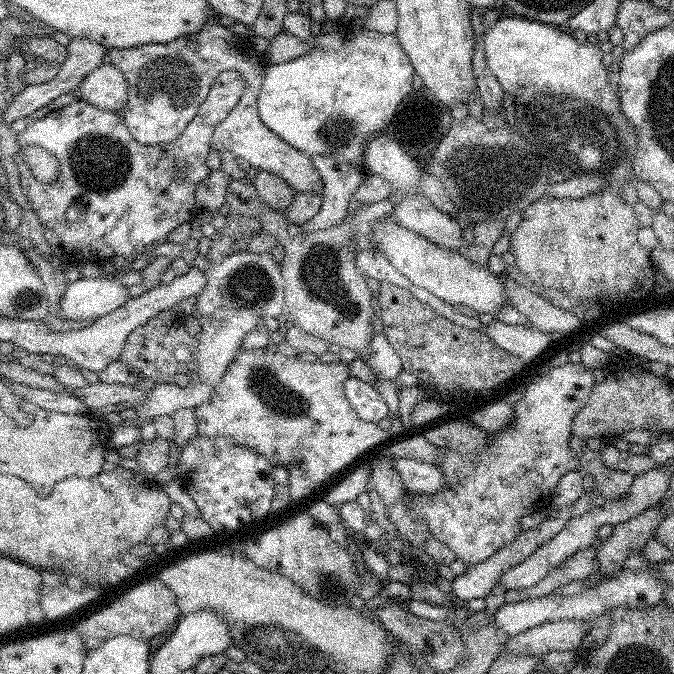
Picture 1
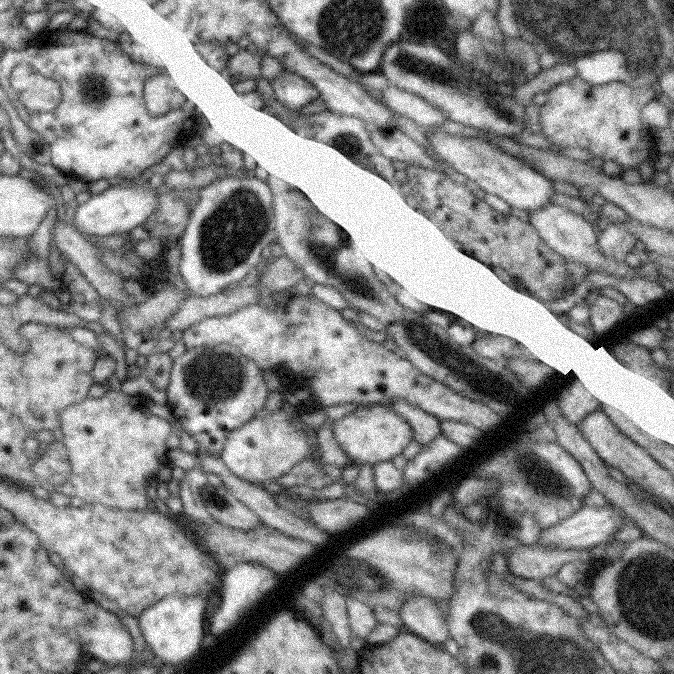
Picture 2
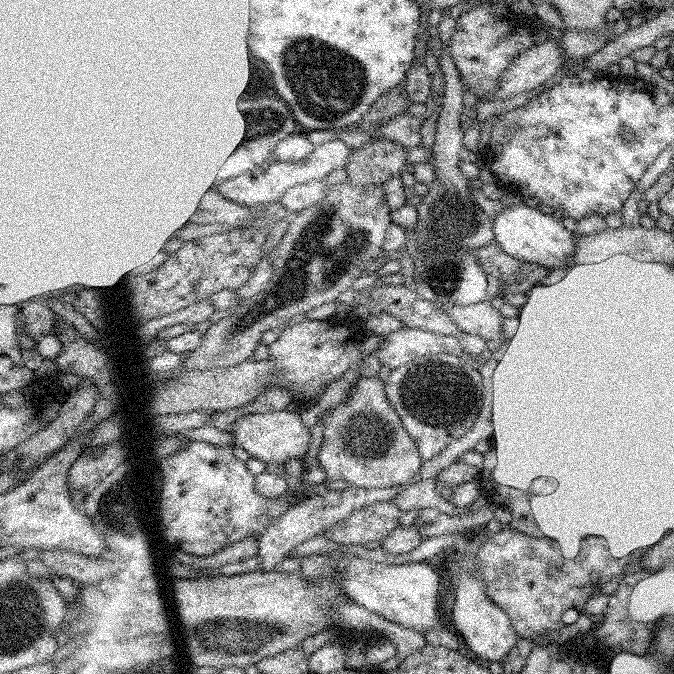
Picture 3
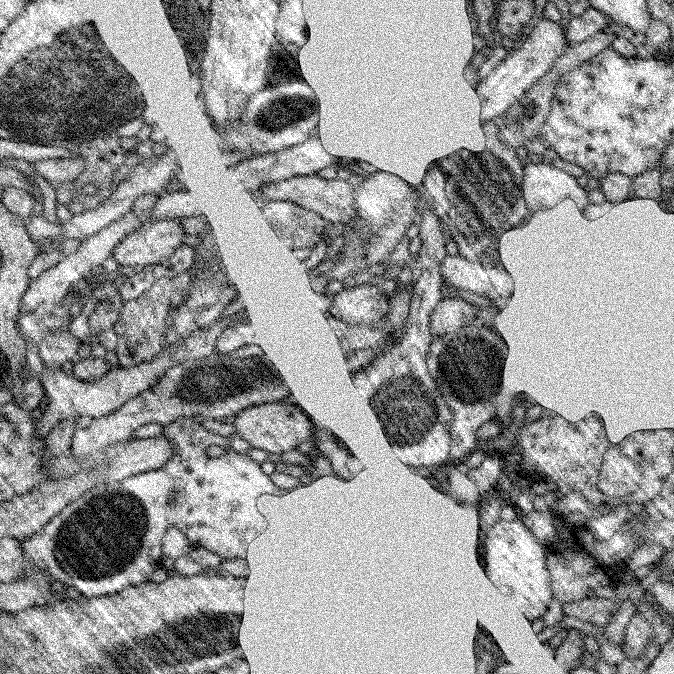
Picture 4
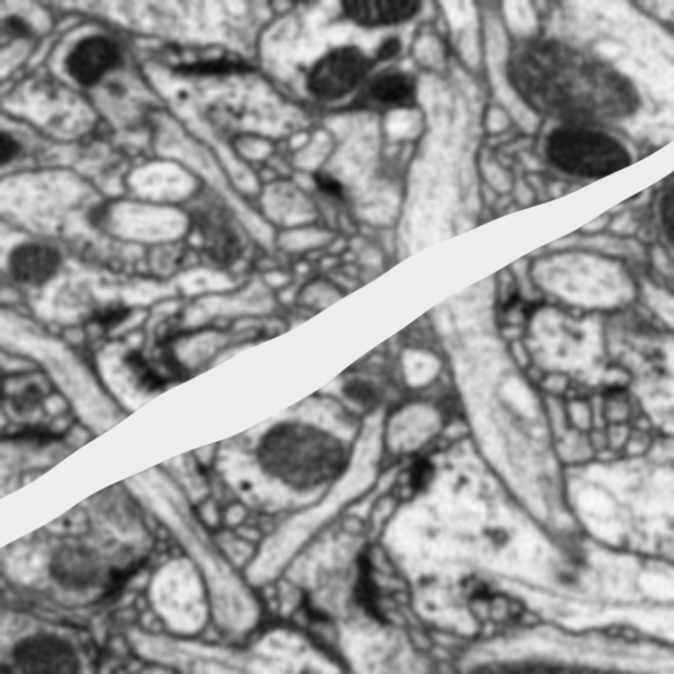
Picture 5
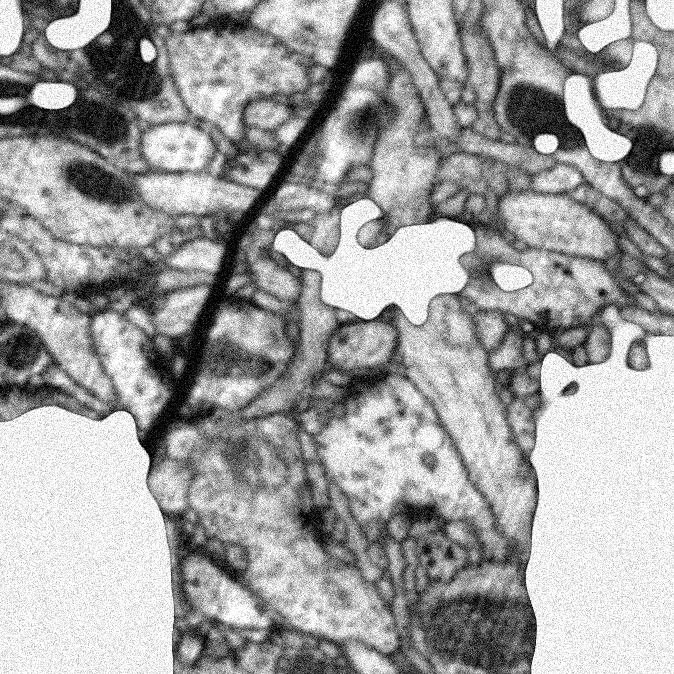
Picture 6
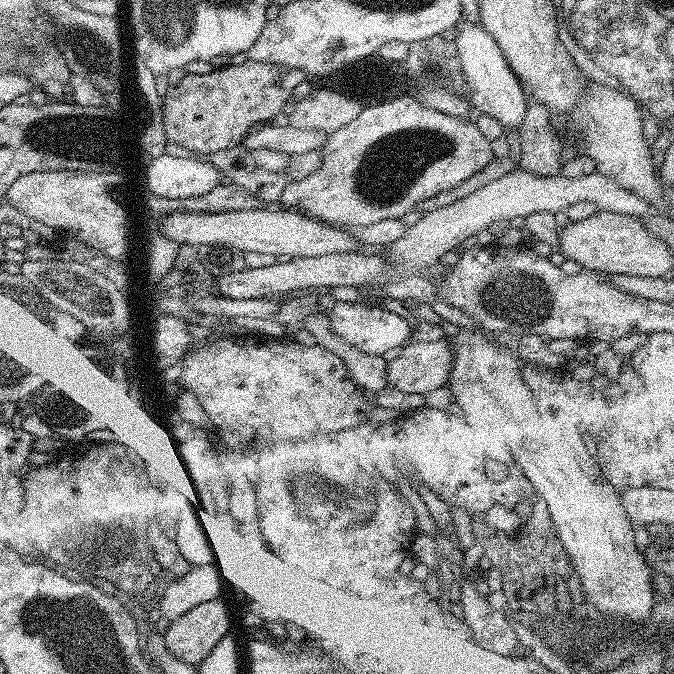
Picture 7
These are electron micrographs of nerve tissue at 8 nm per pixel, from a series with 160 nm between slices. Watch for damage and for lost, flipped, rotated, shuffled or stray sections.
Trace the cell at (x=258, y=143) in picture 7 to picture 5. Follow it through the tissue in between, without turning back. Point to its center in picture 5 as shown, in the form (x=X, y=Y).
(x=254, y=149)

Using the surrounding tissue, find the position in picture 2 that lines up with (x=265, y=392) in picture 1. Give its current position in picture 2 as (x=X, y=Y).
(x=252, y=318)

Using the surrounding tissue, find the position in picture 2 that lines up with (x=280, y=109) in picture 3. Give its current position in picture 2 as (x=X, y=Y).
(x=403, y=57)

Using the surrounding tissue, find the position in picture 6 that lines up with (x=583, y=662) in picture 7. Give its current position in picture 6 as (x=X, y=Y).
(x=498, y=658)

